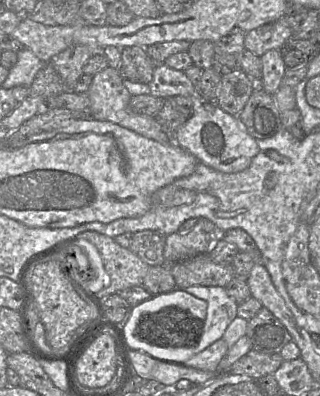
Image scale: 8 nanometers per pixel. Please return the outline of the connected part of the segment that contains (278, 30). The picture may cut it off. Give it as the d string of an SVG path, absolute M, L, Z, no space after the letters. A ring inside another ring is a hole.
M276 21L247 32L245 34L244 47L261 57L269 50L280 50L291 37L292 29Z

